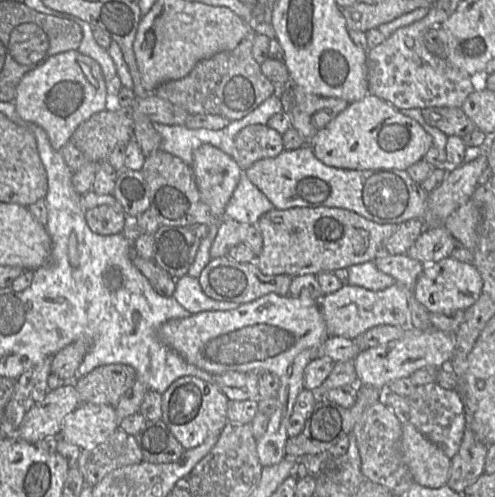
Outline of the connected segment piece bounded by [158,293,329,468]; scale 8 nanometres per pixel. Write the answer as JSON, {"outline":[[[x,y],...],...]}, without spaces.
{"outline":[[[269,293],[252,302],[240,304],[236,309],[202,311],[189,317],[170,319],[159,327],[158,336],[166,346],[178,353],[185,361],[212,375],[227,371],[256,373],[268,371],[275,374],[280,383],[277,395],[279,407],[269,418],[265,433],[256,440],[256,449],[263,468],[278,464],[286,457],[285,445],[289,439],[287,428],[296,398],[305,389],[304,370],[312,360],[319,357],[321,347],[329,337],[318,300]]]}

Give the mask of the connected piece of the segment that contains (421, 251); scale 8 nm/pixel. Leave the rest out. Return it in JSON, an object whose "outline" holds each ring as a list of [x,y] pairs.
{"outline":[[[444,227],[424,230],[406,255],[424,265],[450,257],[457,242]]]}

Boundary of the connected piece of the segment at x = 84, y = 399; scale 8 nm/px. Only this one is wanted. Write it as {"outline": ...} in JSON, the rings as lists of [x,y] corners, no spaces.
{"outline":[[[106,364],[75,380],[82,404],[116,406],[120,397],[137,382],[136,371],[126,364]]]}

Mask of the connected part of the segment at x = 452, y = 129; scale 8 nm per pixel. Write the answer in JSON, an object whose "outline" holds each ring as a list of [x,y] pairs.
{"outline":[[[433,107],[421,110],[425,122],[446,136],[464,137],[478,130],[460,108]]]}

